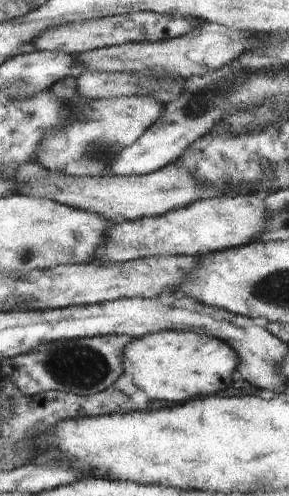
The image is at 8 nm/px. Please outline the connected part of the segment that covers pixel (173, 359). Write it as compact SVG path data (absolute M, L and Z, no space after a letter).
M160 330L153 334L134 339L124 349L124 374L127 383L136 385L148 395L150 402L184 403L188 399L201 398L224 391L232 385L232 371L240 360L236 352L225 341L216 336L199 333L180 333L180 330Z

